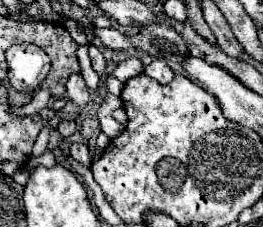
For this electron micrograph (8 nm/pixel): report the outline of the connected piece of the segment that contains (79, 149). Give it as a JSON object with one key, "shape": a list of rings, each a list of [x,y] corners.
{"shape":[[[73,143],[73,145],[69,147],[69,153],[71,153],[71,157],[77,159],[85,169],[91,169],[93,159],[91,159],[91,153],[89,153],[87,145],[83,145],[83,143]]]}

